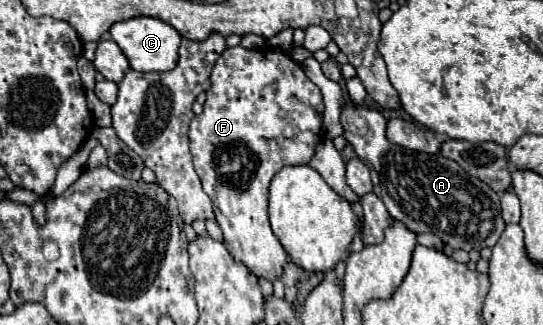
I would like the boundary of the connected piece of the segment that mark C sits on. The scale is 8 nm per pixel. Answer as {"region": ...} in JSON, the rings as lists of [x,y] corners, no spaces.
{"region":[[[137,16],[137,18],[121,20],[109,28],[109,34],[111,34],[111,40],[115,40],[117,46],[123,50],[123,54],[127,56],[133,70],[165,72],[165,70],[173,70],[177,64],[177,58],[179,58],[177,50],[181,44],[181,36],[173,26],[169,26],[167,22],[163,22],[159,18]]]}

